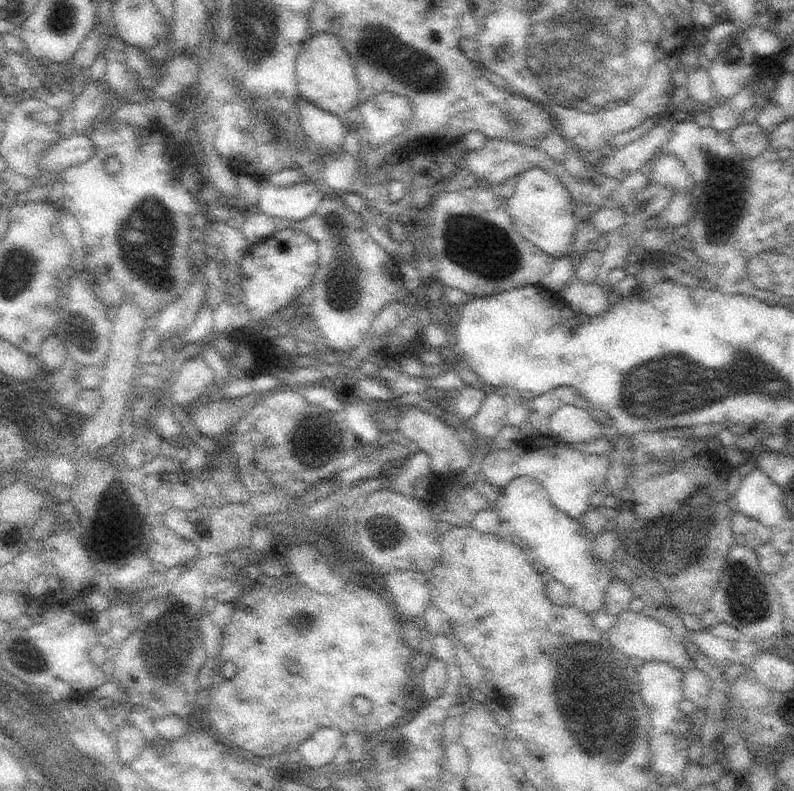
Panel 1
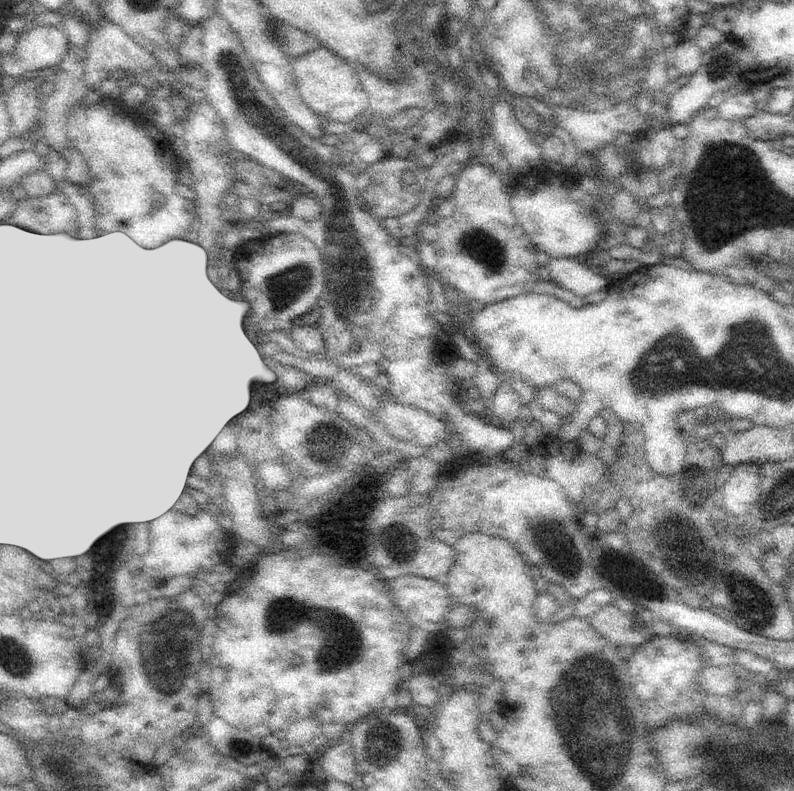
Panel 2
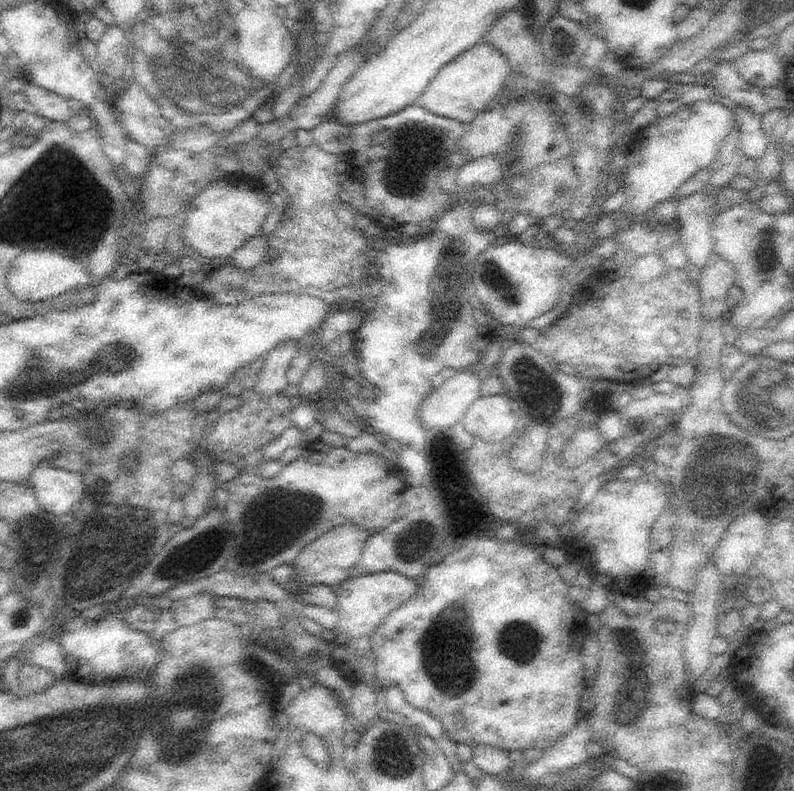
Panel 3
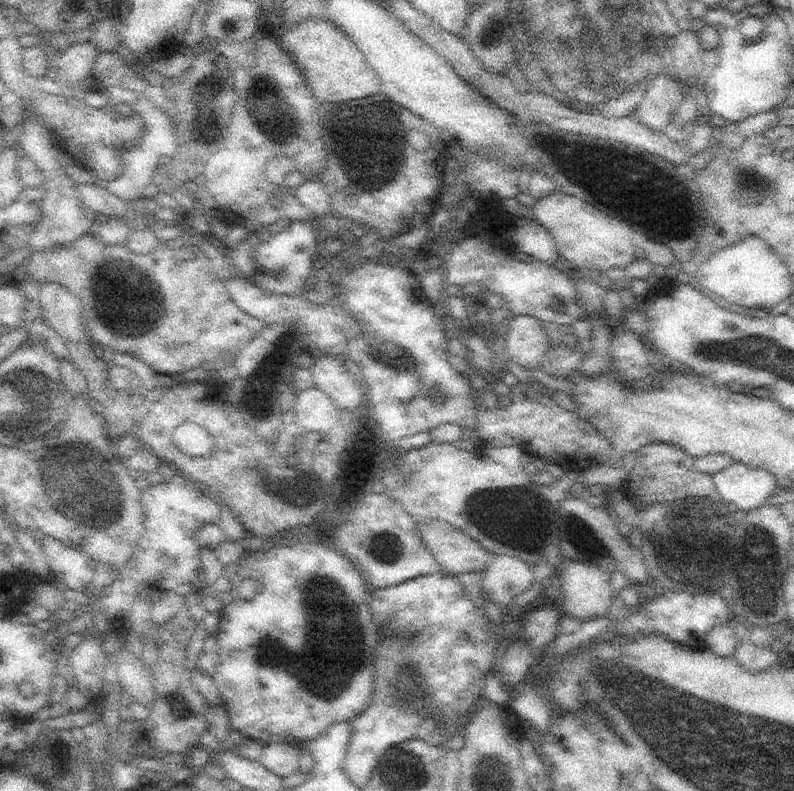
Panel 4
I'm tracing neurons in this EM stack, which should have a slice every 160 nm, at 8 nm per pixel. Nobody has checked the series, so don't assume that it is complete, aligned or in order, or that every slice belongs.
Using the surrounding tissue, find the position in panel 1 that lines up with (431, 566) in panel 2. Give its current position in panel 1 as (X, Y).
(423, 563)

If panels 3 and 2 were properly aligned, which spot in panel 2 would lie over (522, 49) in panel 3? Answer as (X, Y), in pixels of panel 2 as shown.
(273, 50)

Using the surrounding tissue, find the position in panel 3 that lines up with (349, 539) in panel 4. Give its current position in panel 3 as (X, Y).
(451, 538)

